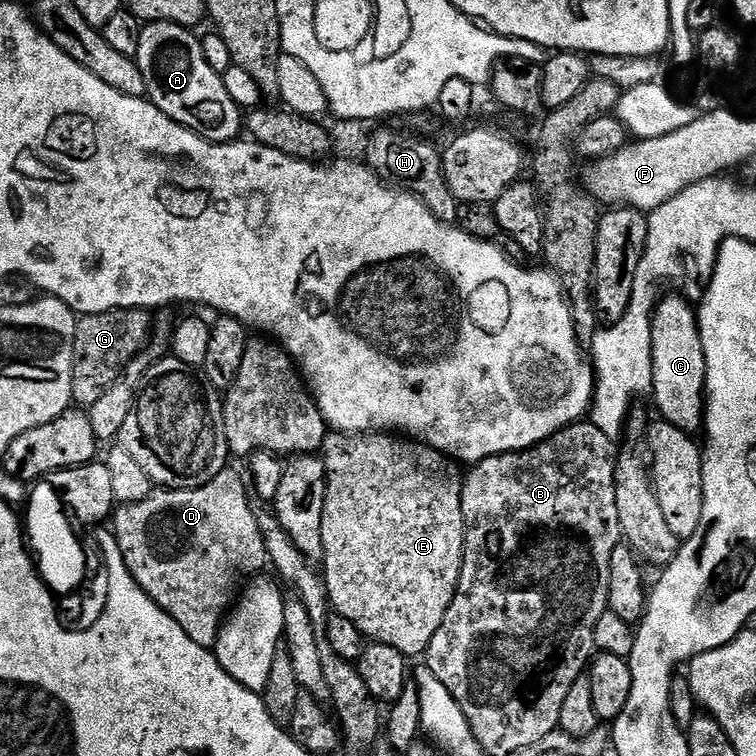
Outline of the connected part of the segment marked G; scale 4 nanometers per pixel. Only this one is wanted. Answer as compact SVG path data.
M119 308L102 314L80 316L74 334L72 367L72 404L87 410L126 370L126 366L144 351L152 334L154 316L147 308Z

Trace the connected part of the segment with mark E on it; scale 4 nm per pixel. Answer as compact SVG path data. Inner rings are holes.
M329 431L322 459L328 479L322 514L322 575L335 615L350 618L369 641L394 646L405 658L423 657L460 581L464 561L461 469L437 448L396 434Z

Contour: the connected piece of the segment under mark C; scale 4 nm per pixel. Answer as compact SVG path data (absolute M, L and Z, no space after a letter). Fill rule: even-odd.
M669 294L655 305L652 314L652 390L650 399L656 403L659 419L678 426L689 434L703 429L706 424L706 354L700 337L698 312L688 300L679 294Z

